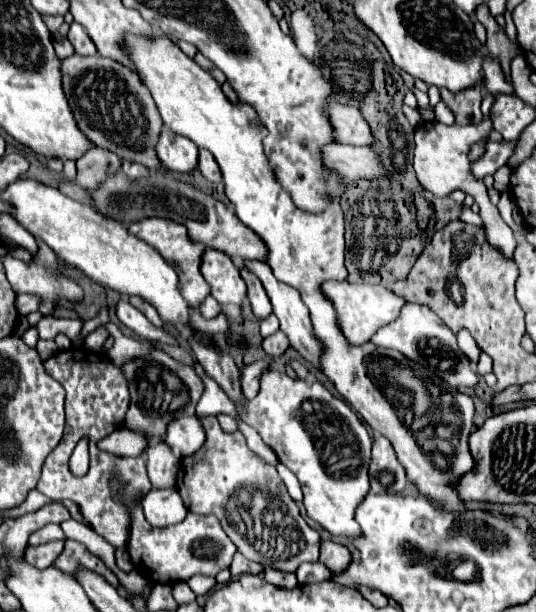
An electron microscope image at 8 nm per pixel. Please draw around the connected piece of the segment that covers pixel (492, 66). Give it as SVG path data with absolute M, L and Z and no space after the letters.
M487 58L485 64L483 64L483 74L485 74L485 90L491 92L491 94L513 94L513 86L505 80L501 68L499 68L499 62L497 60L491 60Z

